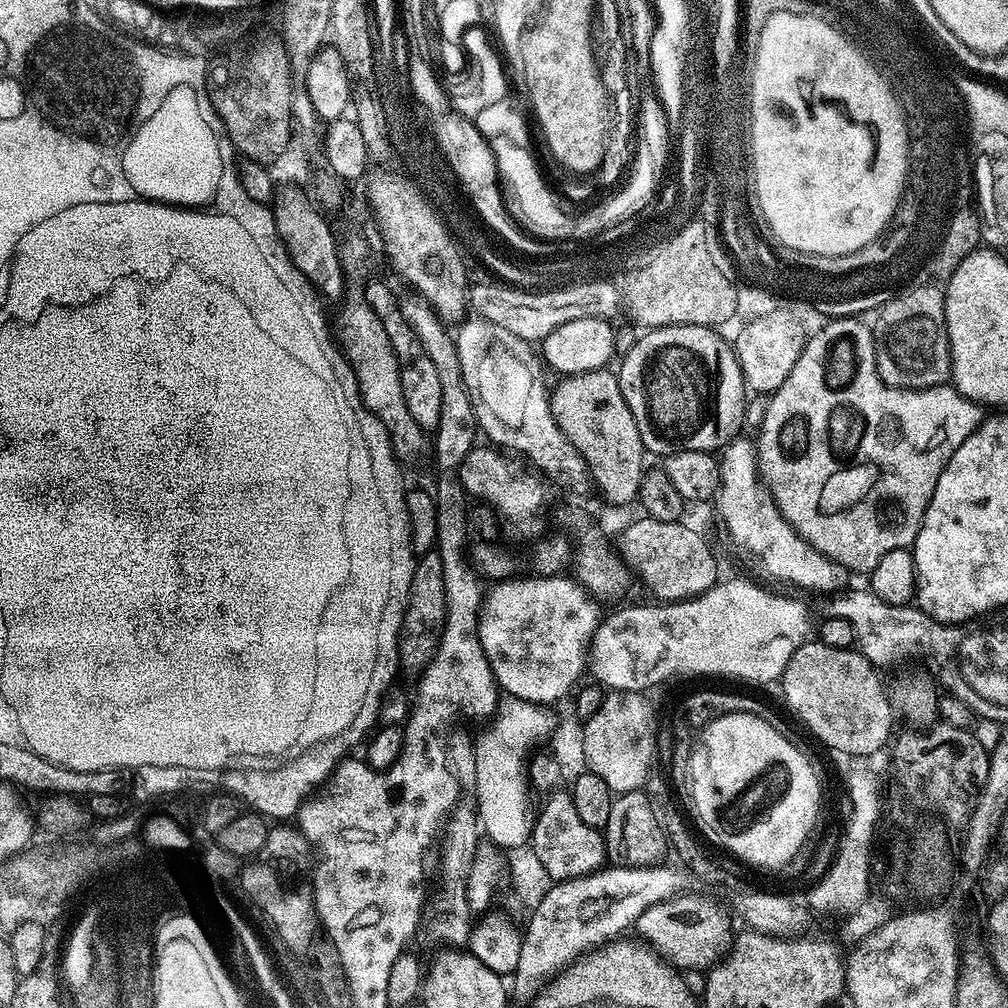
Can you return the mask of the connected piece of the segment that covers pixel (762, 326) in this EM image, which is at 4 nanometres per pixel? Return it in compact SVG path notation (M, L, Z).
M767 313L757 316L757 320L750 321L737 334L734 347L745 389L749 393L771 394L778 390L778 386L782 386L782 382L786 382L786 378L790 378L790 370L794 370L794 362L798 362L804 349L802 334L806 324L799 315Z

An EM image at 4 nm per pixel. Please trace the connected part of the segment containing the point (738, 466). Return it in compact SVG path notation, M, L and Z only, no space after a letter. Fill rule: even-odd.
M733 438L719 453L720 488L715 494L714 505L728 536L744 552L749 552L760 563L768 576L805 588L808 592L836 594L849 587L848 569L822 555L814 546L800 537L789 520L780 513L768 484L762 479L758 463L758 448L748 440Z

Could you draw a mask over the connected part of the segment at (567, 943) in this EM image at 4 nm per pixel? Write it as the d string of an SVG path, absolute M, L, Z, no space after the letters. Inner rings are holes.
M667 864L644 868L609 865L590 875L557 881L541 902L533 905L528 930L522 934L518 966L510 992L520 1000L532 1000L539 984L547 985L588 953L597 951L628 931L652 905L681 895L690 874L687 869Z

